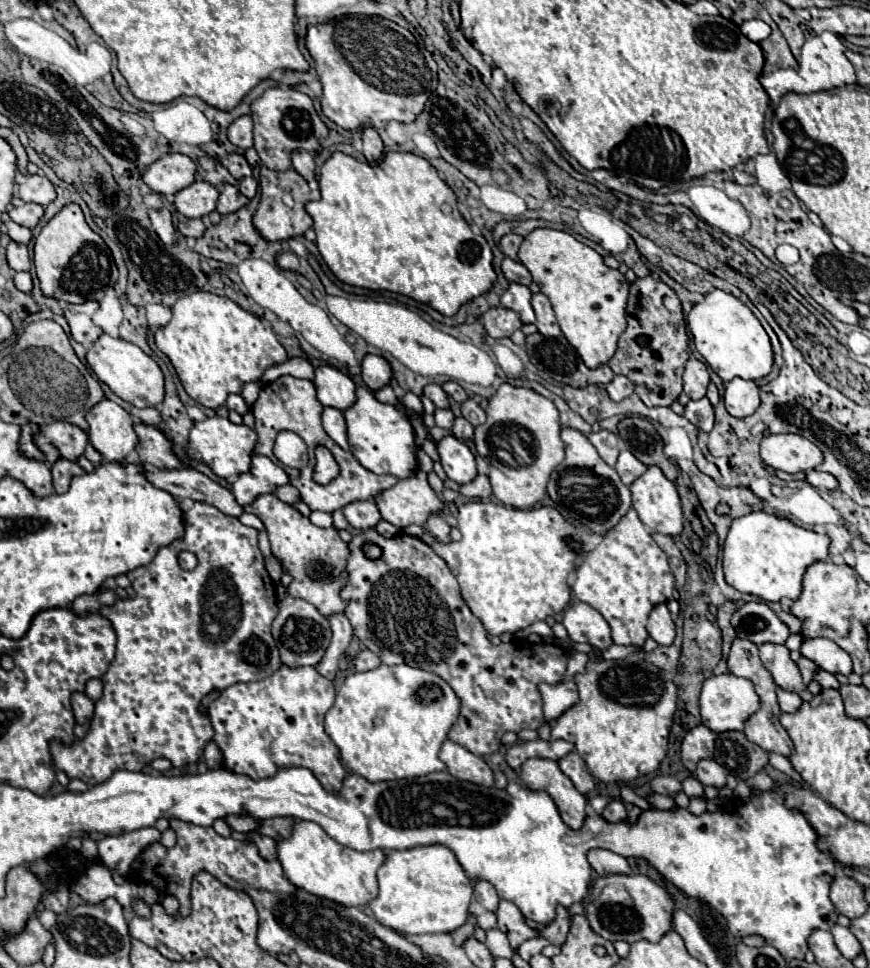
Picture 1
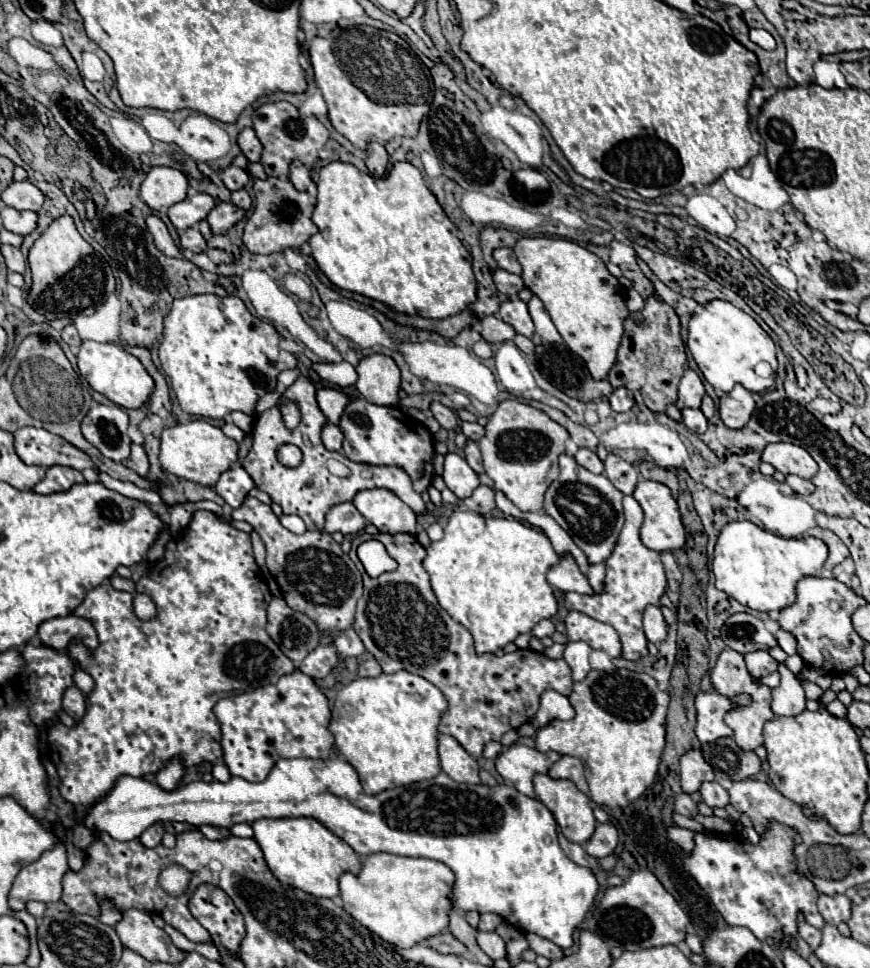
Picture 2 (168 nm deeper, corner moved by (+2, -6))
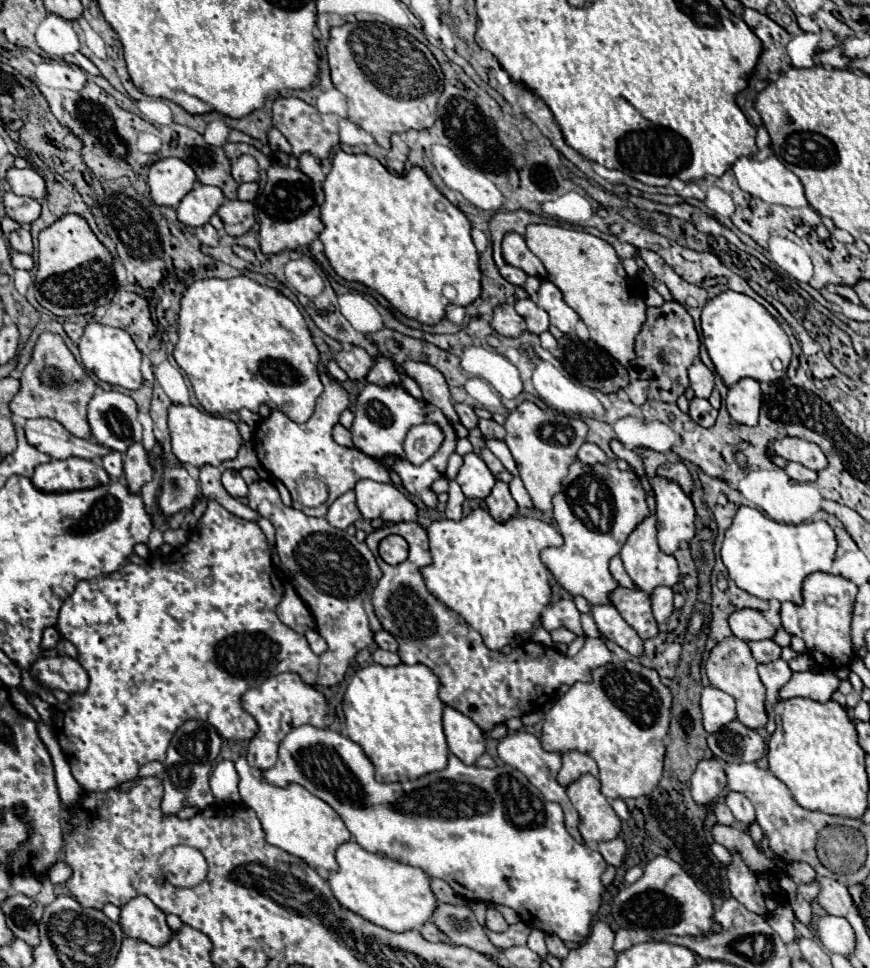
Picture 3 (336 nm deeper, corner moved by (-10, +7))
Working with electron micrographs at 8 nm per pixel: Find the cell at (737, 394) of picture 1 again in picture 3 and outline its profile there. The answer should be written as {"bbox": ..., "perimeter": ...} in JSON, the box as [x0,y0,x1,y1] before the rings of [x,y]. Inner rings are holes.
{"bbox":[726,378,762,426],"perimeter":[[[742,378],[734,386],[730,386],[726,406],[732,420],[754,426],[758,422],[760,404],[762,404],[762,390],[758,380]]]}

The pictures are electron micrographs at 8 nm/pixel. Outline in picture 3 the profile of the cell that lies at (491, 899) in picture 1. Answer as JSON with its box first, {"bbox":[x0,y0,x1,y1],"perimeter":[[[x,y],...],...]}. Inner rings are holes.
{"bbox":[486,908,508,932],"perimeter":[[[488,908],[488,912],[486,912],[486,926],[492,932],[504,932],[508,928],[506,920],[502,918],[502,914],[498,910],[492,910],[492,908]]]}

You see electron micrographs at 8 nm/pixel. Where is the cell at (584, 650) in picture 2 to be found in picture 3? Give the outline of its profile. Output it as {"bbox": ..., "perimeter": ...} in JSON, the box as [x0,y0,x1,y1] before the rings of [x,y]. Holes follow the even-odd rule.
{"bbox":[540,600,584,636],"perimeter":[[[558,600],[556,604],[550,604],[542,616],[540,616],[540,622],[542,626],[552,632],[560,626],[566,626],[568,630],[572,630],[576,636],[584,636],[584,630],[580,626],[580,612],[578,608],[574,606],[572,600]]]}

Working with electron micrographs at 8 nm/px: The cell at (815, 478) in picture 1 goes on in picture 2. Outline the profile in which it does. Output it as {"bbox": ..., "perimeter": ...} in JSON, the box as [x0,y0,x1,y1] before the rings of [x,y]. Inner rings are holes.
{"bbox":[784,475,814,495],"perimeter":[[[786,475],[786,481],[784,481],[788,487],[792,487],[798,495],[810,495],[814,491],[814,485],[802,477],[796,477],[796,475]]]}

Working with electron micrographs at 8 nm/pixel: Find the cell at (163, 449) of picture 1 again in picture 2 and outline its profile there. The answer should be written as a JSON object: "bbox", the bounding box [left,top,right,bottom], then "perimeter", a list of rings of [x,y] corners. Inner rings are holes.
{"bbox":[124,445,148,477],"perimeter":[[[132,445],[132,453],[124,461],[124,465],[128,469],[134,469],[140,477],[146,477],[148,475],[148,455],[144,453],[144,447],[142,445]]]}

